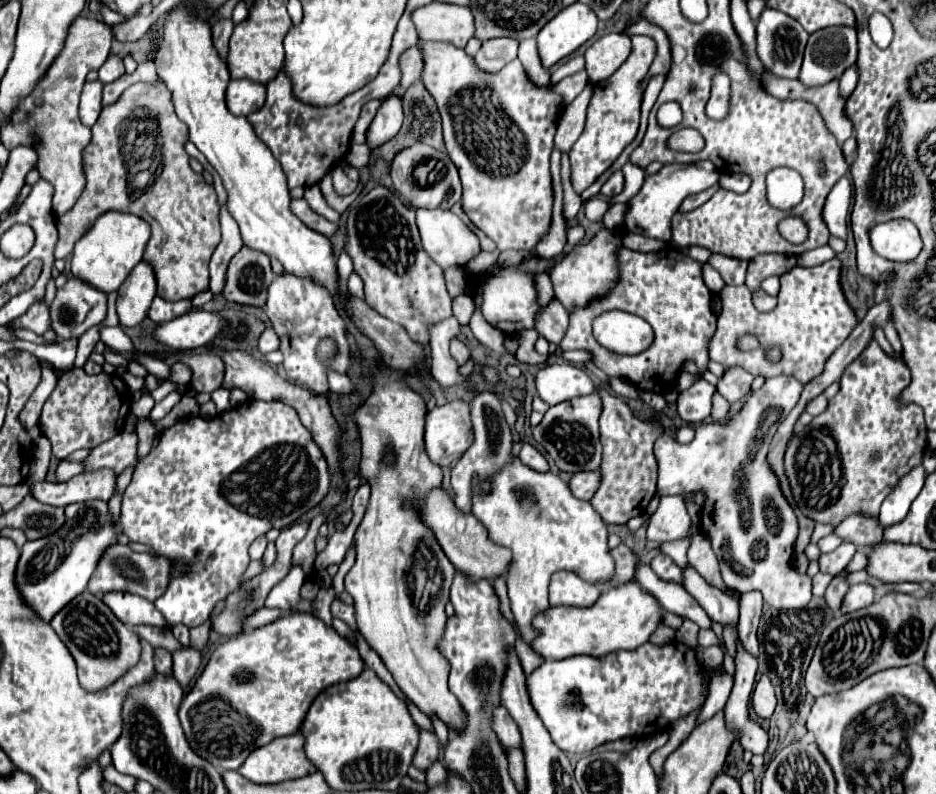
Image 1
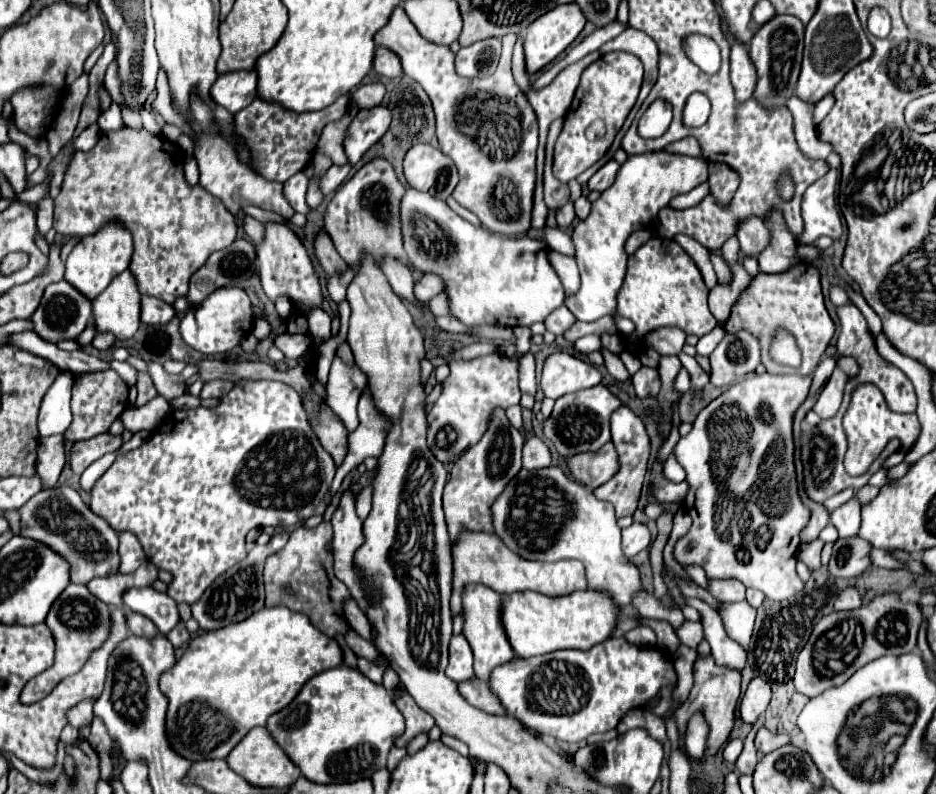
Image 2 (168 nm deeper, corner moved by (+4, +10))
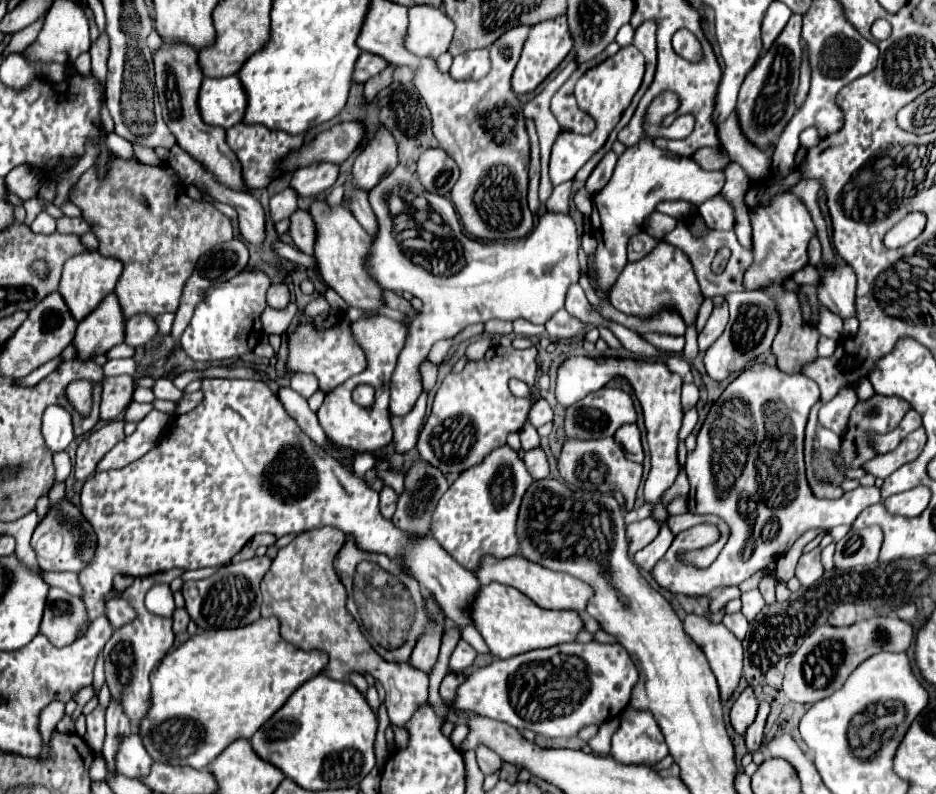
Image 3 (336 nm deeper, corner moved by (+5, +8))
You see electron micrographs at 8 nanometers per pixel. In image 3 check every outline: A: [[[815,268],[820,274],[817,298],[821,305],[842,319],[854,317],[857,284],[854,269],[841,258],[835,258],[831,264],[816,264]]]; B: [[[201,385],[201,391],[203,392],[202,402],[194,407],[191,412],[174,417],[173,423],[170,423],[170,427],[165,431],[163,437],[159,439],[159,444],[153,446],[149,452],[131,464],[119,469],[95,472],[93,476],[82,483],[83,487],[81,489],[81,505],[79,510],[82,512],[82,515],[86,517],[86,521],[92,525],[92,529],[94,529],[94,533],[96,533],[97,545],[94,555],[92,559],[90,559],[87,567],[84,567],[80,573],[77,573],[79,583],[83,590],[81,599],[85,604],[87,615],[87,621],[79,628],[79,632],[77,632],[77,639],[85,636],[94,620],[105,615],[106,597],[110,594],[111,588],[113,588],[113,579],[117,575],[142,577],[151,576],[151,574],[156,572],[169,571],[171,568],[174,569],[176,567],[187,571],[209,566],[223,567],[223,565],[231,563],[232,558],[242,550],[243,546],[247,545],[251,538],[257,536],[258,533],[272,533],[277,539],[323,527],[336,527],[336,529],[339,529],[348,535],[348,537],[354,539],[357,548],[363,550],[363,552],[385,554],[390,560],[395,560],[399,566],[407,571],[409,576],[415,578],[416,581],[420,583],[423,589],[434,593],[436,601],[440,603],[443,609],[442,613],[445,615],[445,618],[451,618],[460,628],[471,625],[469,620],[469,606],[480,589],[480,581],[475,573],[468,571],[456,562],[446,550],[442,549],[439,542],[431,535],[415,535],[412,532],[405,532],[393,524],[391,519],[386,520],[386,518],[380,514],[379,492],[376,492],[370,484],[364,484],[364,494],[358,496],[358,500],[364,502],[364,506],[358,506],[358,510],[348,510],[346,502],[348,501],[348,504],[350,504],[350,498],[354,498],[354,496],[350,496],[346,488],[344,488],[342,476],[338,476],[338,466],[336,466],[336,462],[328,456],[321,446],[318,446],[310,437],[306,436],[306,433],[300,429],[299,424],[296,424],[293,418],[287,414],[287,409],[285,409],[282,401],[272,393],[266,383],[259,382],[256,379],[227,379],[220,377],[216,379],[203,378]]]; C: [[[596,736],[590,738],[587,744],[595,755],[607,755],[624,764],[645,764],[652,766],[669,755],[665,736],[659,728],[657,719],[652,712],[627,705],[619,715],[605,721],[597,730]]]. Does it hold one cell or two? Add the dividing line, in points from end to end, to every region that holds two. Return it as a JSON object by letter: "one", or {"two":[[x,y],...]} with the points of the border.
{"A":"one","B":"one","C":{"two":[[619,717],[618,725],[610,739],[608,753]]}}

